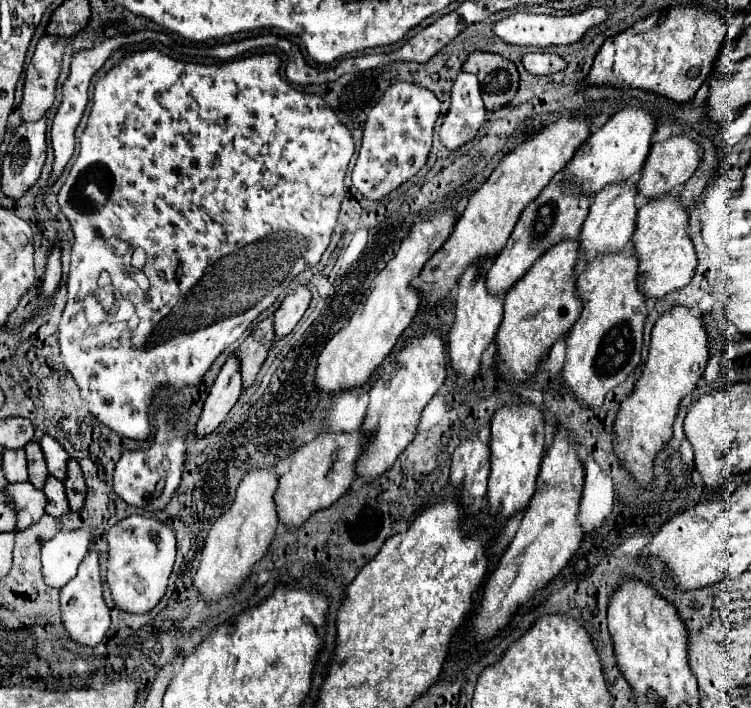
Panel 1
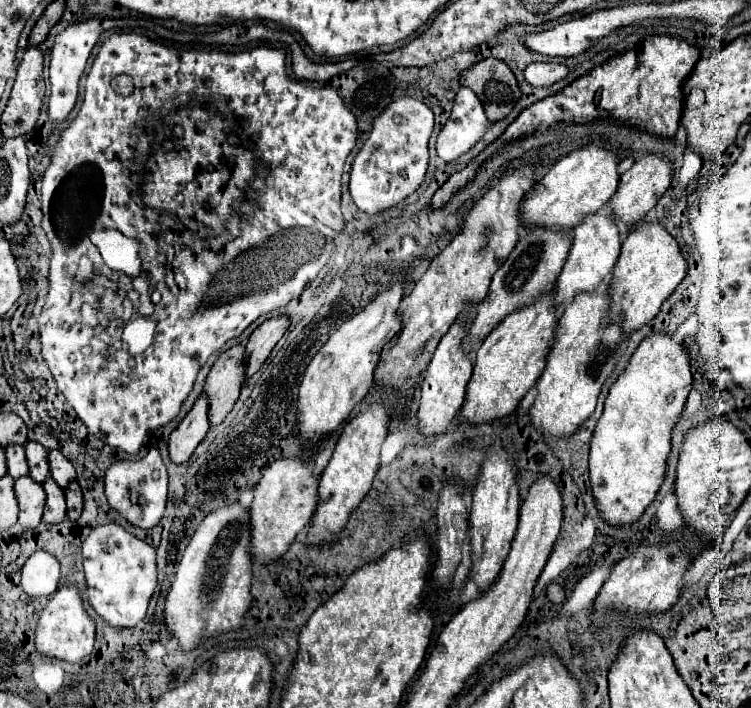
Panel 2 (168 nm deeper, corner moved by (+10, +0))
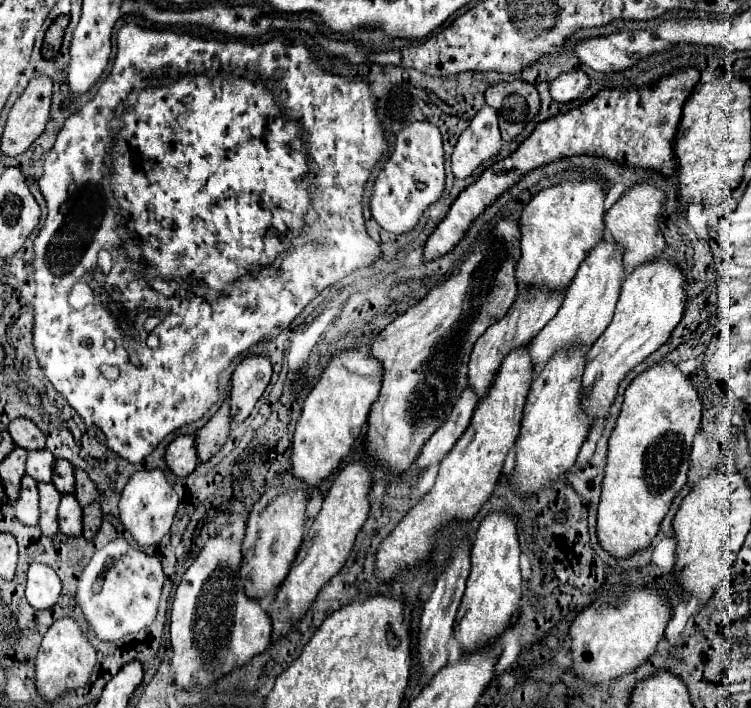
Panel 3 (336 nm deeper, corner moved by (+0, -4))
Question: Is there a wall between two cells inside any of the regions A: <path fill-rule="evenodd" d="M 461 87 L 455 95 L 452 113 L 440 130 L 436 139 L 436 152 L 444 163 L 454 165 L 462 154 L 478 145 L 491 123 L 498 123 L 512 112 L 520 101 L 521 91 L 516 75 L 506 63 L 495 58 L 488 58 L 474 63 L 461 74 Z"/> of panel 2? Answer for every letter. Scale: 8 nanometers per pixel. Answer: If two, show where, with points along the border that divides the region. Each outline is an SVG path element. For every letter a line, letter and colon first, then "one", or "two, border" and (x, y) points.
A: two, border (461, 86), (466, 85), (473, 91), (480, 100), (487, 120), (490, 123)

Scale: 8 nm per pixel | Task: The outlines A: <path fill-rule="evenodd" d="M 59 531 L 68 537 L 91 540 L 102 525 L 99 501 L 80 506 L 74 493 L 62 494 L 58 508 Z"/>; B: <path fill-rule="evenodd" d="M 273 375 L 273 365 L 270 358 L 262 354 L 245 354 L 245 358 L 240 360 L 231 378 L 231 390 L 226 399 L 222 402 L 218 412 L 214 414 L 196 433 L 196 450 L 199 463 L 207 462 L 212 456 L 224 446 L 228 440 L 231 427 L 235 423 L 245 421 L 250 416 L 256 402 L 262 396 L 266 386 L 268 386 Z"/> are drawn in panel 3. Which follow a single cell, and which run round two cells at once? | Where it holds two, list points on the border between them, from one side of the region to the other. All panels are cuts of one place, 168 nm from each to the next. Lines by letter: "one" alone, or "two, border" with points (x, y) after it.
A: two, border (83, 506), (81, 508), (81, 537)
B: two, border (229, 393), (230, 415), (234, 423)

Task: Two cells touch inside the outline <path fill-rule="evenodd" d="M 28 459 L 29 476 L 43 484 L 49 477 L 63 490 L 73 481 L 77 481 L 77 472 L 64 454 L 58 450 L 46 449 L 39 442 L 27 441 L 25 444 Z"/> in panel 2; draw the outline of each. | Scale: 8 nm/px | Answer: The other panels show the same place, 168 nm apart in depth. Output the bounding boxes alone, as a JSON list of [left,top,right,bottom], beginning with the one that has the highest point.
[[25,441,51,484],[48,449,77,490]]

